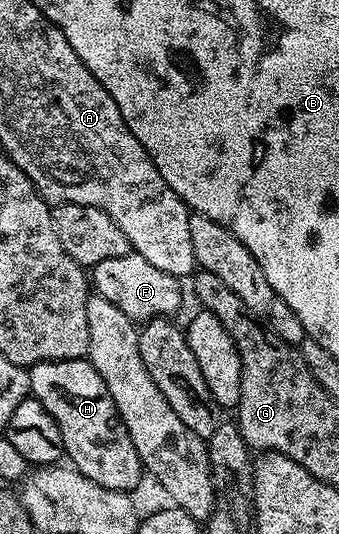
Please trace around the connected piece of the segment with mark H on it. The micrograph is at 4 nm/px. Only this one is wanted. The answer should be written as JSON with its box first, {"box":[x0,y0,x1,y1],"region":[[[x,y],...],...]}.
{"box":[30,360,145,493],"region":[[[90,360],[46,361],[30,366],[30,396],[41,402],[45,411],[53,415],[57,427],[61,427],[63,452],[66,460],[81,475],[85,475],[100,484],[117,492],[126,493],[145,476],[137,447],[129,439],[129,431],[105,387],[105,379],[97,375]]]}

